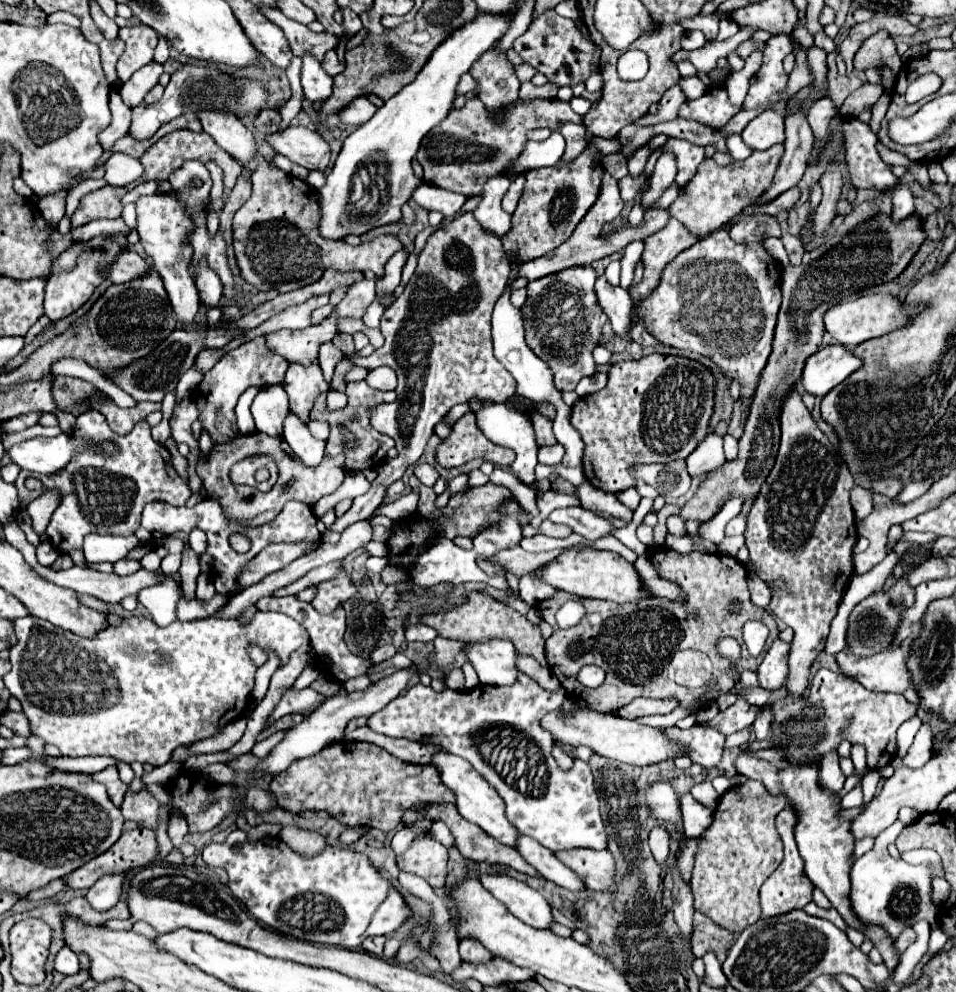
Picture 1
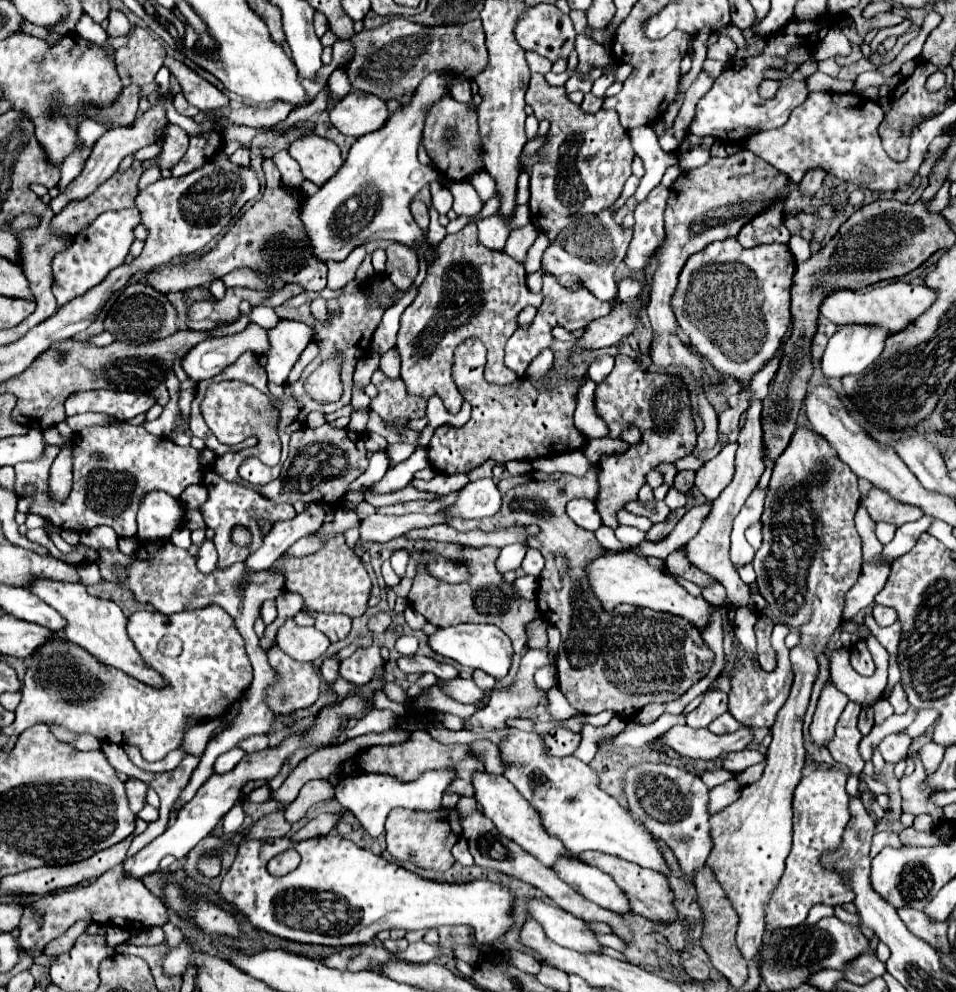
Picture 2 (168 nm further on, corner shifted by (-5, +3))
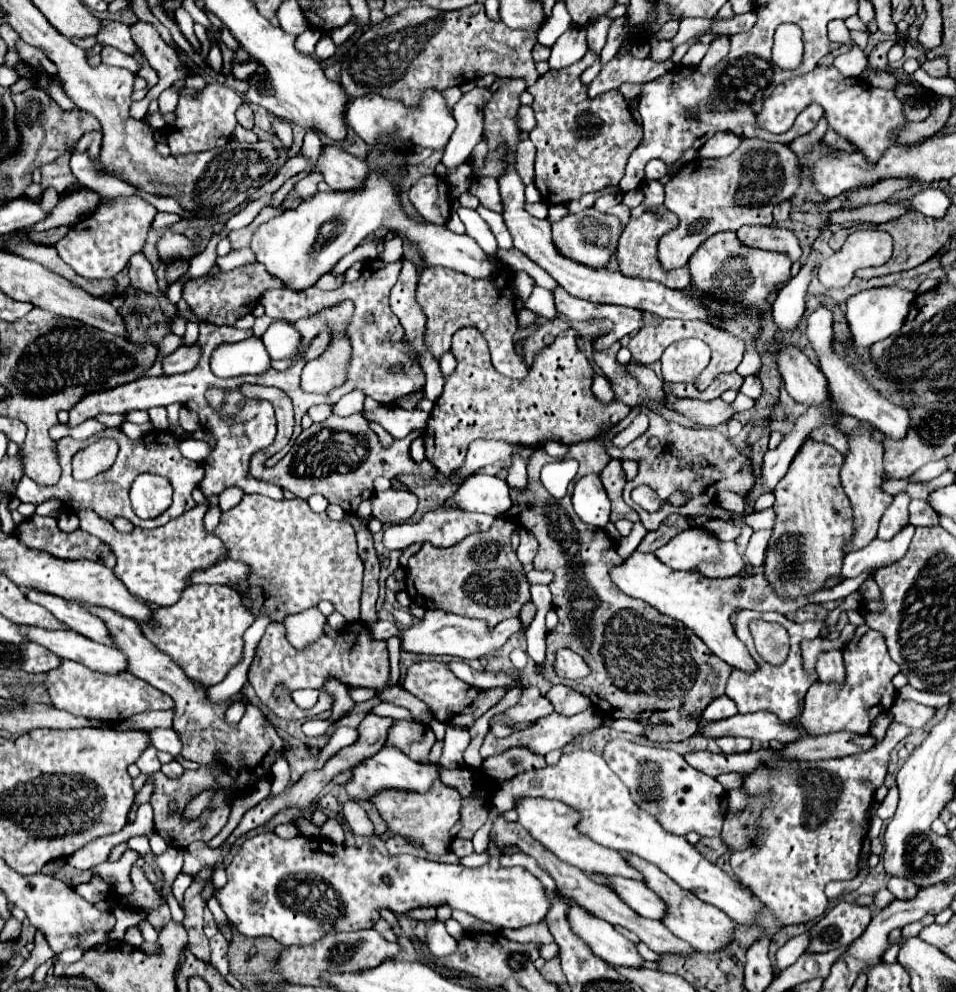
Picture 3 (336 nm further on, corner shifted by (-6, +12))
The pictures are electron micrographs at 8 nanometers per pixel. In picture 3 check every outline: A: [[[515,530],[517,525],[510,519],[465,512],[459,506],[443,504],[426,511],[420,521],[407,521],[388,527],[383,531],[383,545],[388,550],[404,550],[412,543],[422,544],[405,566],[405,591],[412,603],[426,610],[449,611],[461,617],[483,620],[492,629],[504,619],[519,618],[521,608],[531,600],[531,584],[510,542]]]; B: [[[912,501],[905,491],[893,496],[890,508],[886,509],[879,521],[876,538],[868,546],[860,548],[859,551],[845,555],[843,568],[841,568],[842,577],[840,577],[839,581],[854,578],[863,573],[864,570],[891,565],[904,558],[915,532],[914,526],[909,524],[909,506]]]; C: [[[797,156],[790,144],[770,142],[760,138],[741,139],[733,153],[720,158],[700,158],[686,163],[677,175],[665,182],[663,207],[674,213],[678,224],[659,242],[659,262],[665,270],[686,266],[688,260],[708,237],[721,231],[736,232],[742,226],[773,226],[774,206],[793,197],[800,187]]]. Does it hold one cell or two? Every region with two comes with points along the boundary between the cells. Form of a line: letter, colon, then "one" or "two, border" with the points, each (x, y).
A: two, border (495, 518), (485, 530), (465, 535), (448, 546), (436, 546), (429, 542), (422, 544)
B: two, border (908, 524), (887, 540), (876, 538)
C: one

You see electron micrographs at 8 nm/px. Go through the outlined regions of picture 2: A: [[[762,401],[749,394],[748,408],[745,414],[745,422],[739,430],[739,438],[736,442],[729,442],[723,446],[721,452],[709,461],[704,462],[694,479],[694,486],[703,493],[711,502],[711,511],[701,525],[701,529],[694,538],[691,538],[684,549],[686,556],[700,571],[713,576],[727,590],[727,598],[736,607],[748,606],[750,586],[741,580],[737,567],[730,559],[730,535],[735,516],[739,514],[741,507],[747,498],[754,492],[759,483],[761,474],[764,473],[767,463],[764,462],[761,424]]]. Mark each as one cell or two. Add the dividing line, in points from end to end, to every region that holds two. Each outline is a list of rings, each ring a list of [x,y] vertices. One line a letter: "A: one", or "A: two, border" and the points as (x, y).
A: two, border (737, 441), (733, 475), (718, 495), (710, 501)

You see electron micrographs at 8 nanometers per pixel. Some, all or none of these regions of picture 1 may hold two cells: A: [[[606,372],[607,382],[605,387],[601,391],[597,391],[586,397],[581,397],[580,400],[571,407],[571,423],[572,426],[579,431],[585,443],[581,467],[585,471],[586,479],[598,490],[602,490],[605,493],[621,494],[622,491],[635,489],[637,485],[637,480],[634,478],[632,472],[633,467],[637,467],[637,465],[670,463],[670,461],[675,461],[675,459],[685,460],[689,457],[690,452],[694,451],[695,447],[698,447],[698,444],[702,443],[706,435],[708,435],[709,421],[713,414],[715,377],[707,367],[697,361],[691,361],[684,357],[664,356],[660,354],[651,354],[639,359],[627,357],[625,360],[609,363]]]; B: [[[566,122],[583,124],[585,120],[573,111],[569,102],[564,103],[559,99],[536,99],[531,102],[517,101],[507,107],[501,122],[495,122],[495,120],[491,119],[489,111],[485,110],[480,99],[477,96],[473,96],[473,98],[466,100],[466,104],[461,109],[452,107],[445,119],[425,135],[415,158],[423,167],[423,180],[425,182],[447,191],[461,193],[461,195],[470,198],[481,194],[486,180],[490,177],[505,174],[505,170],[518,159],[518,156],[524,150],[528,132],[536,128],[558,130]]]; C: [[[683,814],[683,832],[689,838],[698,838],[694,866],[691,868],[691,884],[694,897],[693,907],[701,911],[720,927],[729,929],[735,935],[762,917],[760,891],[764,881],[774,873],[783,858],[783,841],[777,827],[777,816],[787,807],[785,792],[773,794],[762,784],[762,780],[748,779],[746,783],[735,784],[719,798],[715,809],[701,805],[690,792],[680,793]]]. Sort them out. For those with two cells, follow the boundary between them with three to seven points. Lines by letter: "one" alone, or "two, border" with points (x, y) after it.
A: one
B: one
C: two, border (714, 809), (711, 822), (699, 835), (699, 838)

